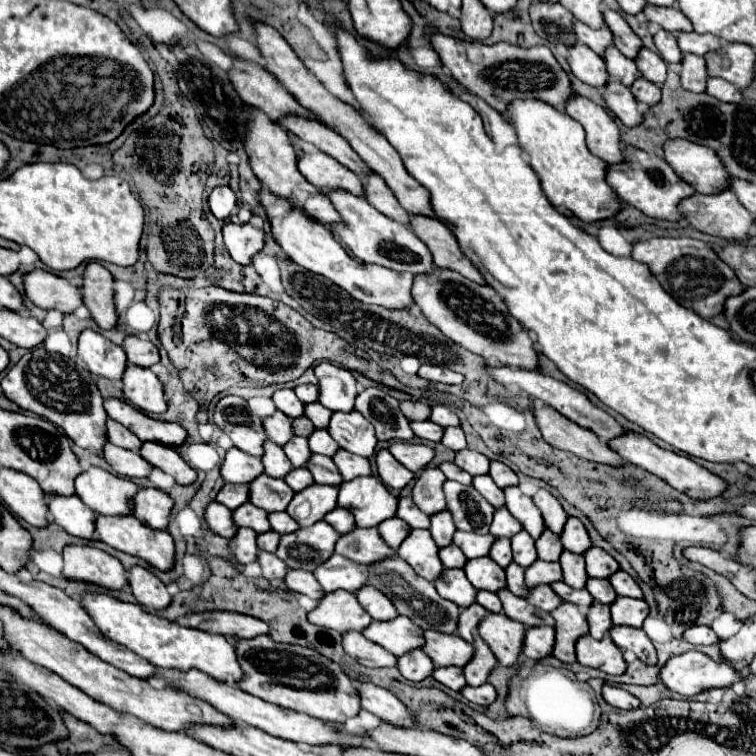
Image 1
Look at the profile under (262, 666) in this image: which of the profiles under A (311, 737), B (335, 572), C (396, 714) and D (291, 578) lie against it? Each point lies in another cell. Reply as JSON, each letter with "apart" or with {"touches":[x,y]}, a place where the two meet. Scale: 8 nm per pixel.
{"A":{"touches":[281,706]},"B":"apart","C":{"touches":[357,694]},"D":"apart"}

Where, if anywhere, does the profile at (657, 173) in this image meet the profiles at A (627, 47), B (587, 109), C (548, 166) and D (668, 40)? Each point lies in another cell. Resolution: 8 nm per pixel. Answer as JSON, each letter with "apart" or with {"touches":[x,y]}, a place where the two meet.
{"A":"apart","B":{"touches":[622,157]},"C":{"touches":[610,186]},"D":"apart"}

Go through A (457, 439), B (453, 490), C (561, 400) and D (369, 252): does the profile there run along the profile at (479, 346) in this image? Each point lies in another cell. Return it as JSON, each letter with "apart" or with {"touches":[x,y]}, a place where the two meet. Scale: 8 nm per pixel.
{"A":"apart","B":"apart","C":{"touches":[517,366]},"D":{"touches":[425,272]}}

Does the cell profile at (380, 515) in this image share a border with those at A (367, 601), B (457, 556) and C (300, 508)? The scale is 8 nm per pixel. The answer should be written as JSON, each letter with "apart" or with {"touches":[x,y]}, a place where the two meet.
{"A":"apart","B":"apart","C":{"touches":[337,495]}}

